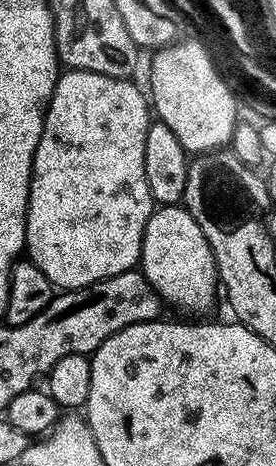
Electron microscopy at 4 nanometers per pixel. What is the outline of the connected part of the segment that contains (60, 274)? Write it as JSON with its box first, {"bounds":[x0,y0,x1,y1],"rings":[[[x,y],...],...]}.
{"bounds":[26,69,157,291],"rings":[[[64,69],[55,81],[55,91],[51,101],[47,104],[47,115],[43,118],[43,131],[41,140],[37,144],[37,152],[33,156],[33,168],[31,169],[31,187],[29,188],[29,200],[27,201],[27,244],[26,257],[60,291],[80,290],[86,286],[97,284],[106,278],[117,276],[126,270],[136,269],[140,265],[139,257],[143,251],[143,237],[145,228],[149,224],[151,215],[157,209],[157,203],[149,192],[149,180],[145,180],[145,132],[151,127],[153,121],[152,111],[149,109],[149,98],[134,86],[134,81],[125,78],[114,78],[88,70]]]}

